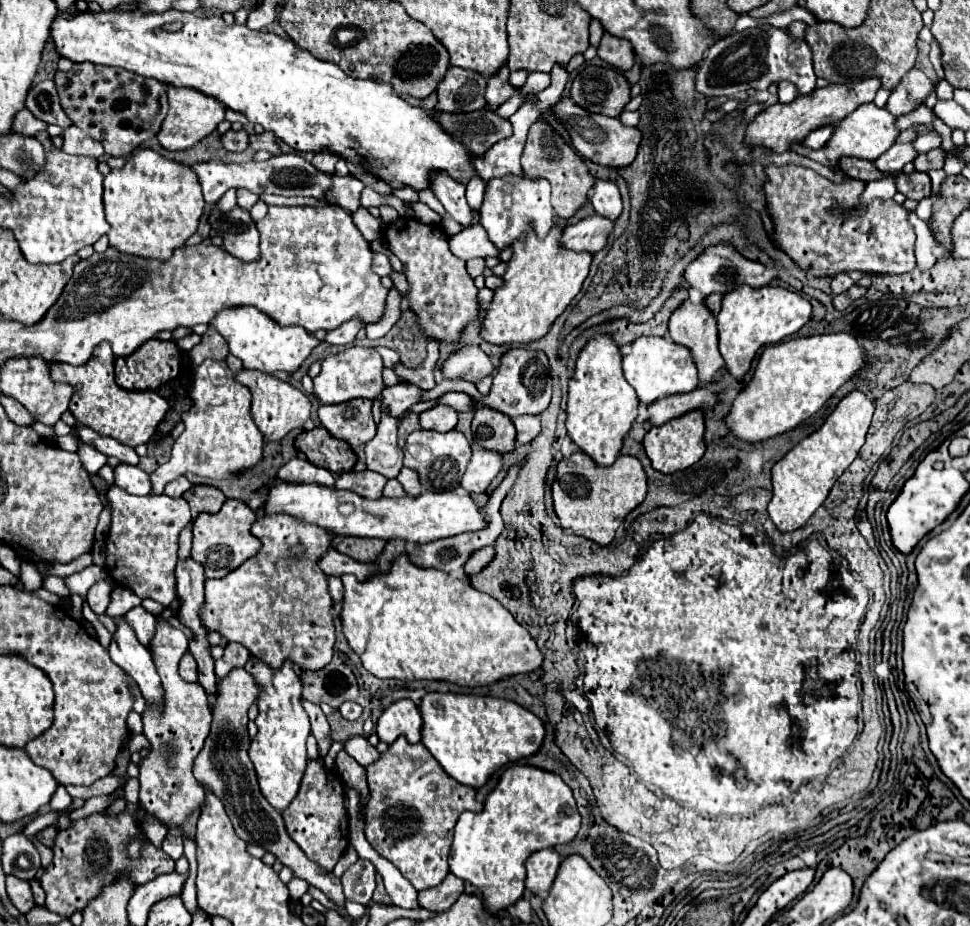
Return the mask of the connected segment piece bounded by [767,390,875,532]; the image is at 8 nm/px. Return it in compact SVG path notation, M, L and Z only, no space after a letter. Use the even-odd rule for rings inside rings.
M853 390L837 404L837 408L827 416L819 430L803 438L773 466L773 498L767 512L781 532L793 532L801 528L823 504L831 486L857 458L861 446L865 444L865 434L869 430L873 410L873 402L867 400L861 390Z

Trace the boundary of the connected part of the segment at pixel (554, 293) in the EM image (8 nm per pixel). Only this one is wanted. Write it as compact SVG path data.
M553 226L547 238L527 234L527 238L513 242L513 258L503 274L505 284L495 290L495 298L483 320L483 338L491 344L527 344L545 336L555 318L569 306L579 294L593 260L593 254L579 254L563 250L559 238L563 238L561 226Z

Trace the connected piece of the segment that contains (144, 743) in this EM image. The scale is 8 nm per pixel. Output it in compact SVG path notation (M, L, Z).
M133 734L129 741L129 751L131 754L140 752L141 749L149 750L149 742L144 734Z

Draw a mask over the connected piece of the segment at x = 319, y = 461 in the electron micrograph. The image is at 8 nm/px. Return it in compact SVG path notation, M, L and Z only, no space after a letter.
M321 426L299 434L295 446L309 458L309 462L335 474L351 472L357 464L357 454L353 452L353 448L347 446L347 442L333 438Z

